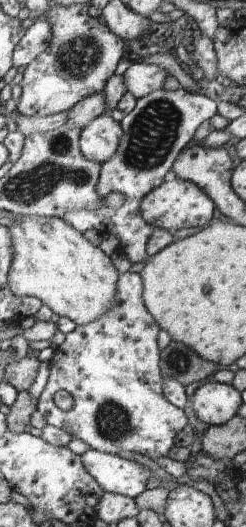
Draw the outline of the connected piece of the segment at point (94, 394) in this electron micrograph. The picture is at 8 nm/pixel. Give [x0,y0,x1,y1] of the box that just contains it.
[36,271,188,458]

